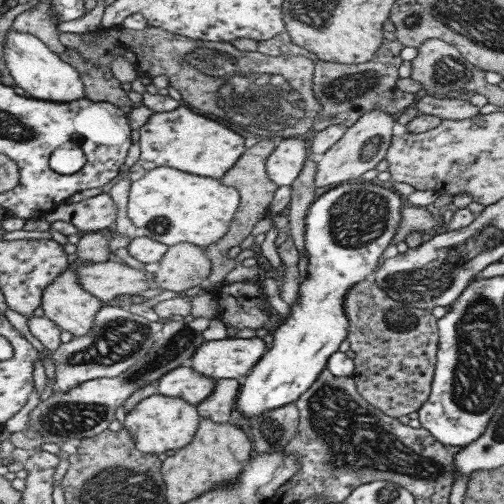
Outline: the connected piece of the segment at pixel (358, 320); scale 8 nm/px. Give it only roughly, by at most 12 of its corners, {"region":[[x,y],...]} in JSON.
{"region":[[375,281],[347,289],[356,392],[387,416],[430,394],[438,344],[427,310]]}

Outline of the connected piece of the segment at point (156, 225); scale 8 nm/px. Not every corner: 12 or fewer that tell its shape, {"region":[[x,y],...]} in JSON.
{"region":[[169,166],[130,182],[126,215],[165,246],[223,238],[237,189]]}

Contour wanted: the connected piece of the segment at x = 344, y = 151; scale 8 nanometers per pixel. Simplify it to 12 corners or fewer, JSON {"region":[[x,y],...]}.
{"region":[[359,116],[316,158],[315,197],[383,160],[391,116]]}

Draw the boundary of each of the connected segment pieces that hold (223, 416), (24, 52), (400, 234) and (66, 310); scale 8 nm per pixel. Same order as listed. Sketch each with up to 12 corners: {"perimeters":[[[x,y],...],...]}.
{"perimeters":[[[215,380],[213,393],[195,405],[200,418],[223,424],[234,416],[240,381]],[[9,29],[2,51],[30,98],[84,97],[77,71],[39,38]],[[404,203],[389,241],[395,246],[409,232],[431,231],[439,221],[424,209]],[[67,264],[41,292],[44,318],[73,337],[91,335],[104,303]]]}

